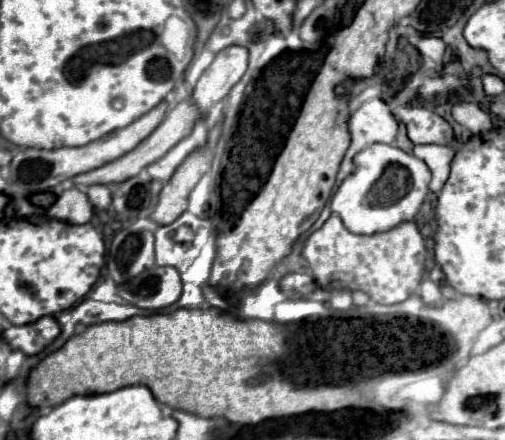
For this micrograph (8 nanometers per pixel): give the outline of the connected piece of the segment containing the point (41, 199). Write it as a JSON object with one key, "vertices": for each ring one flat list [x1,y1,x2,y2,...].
{"vertices":[[42,192,42,194,34,194,34,196,28,196,28,200,34,204,34,206,40,206,40,208,48,208,56,196,50,194,50,192]]}

